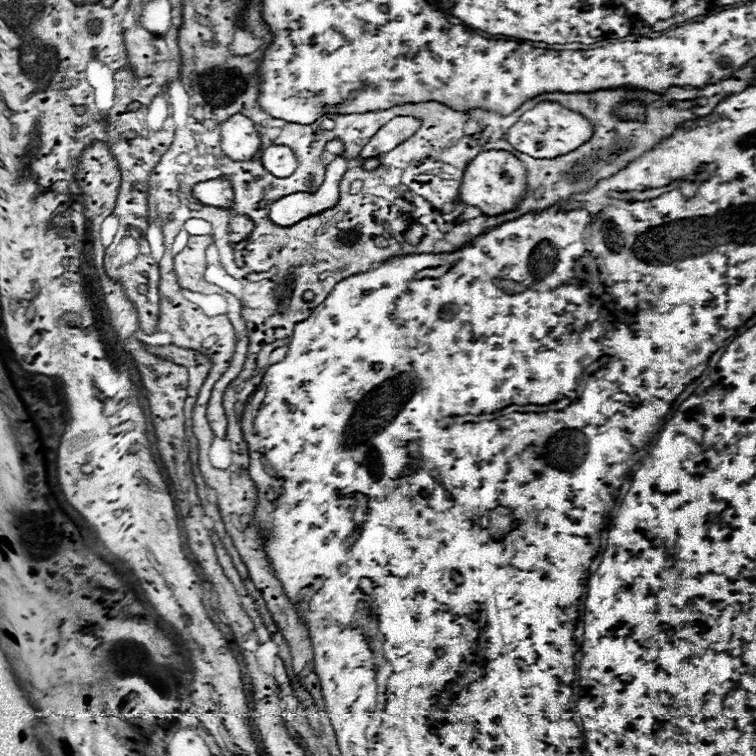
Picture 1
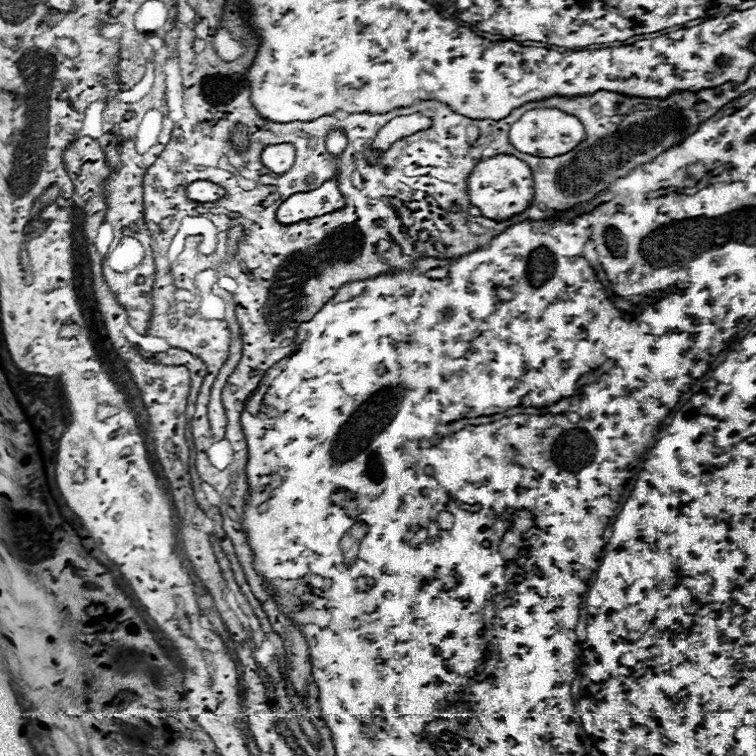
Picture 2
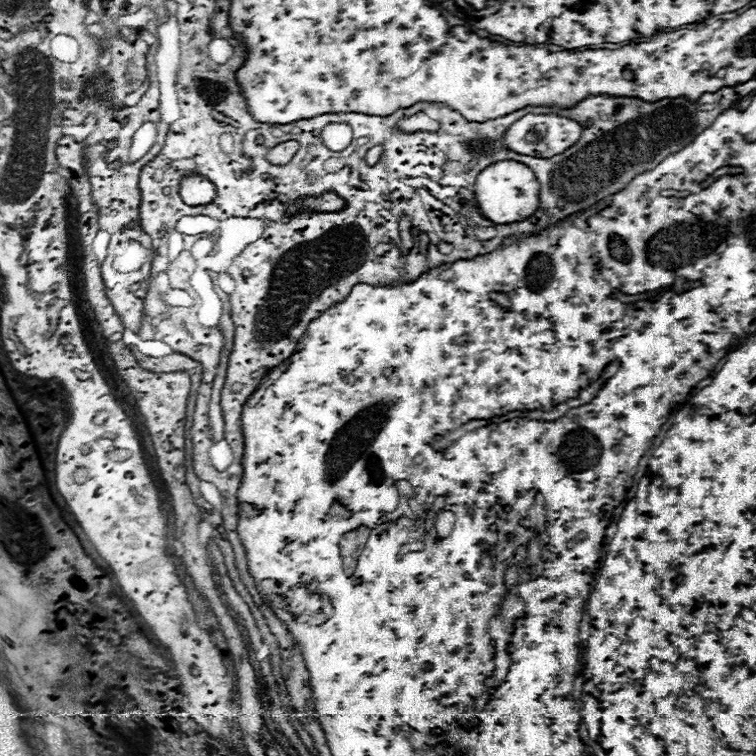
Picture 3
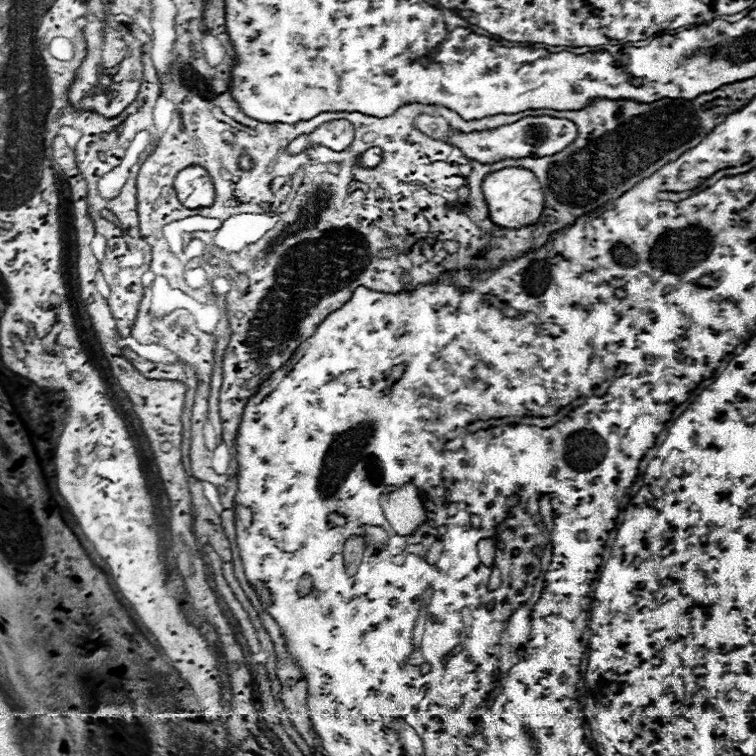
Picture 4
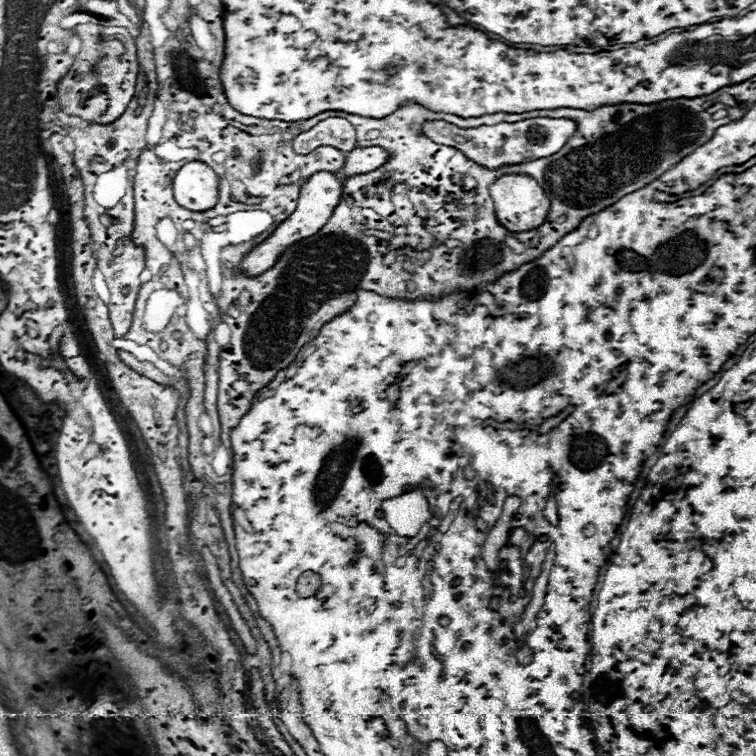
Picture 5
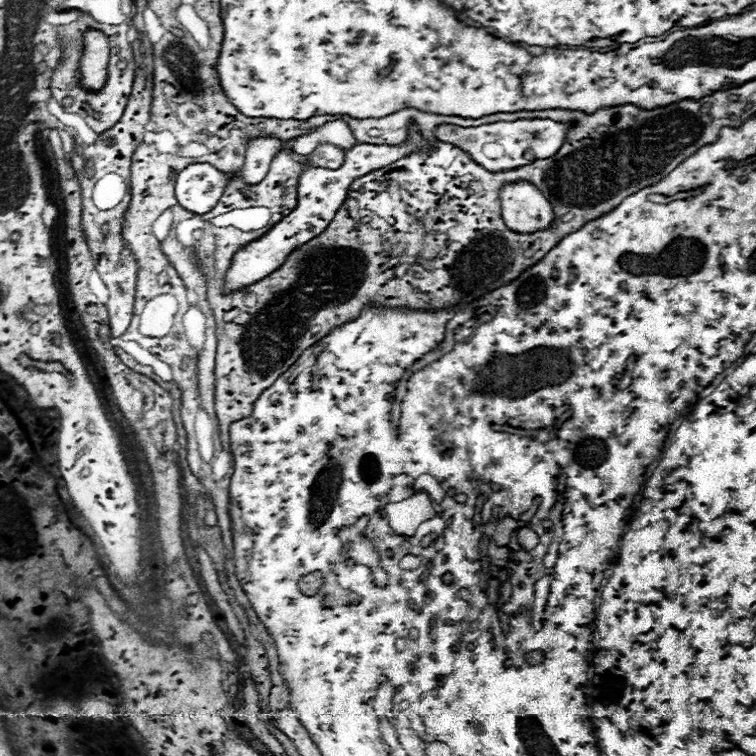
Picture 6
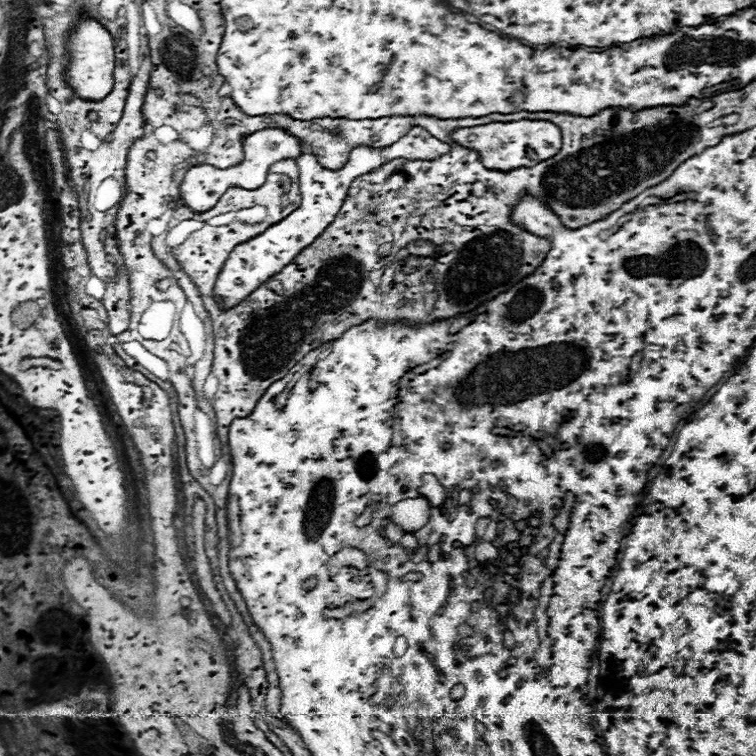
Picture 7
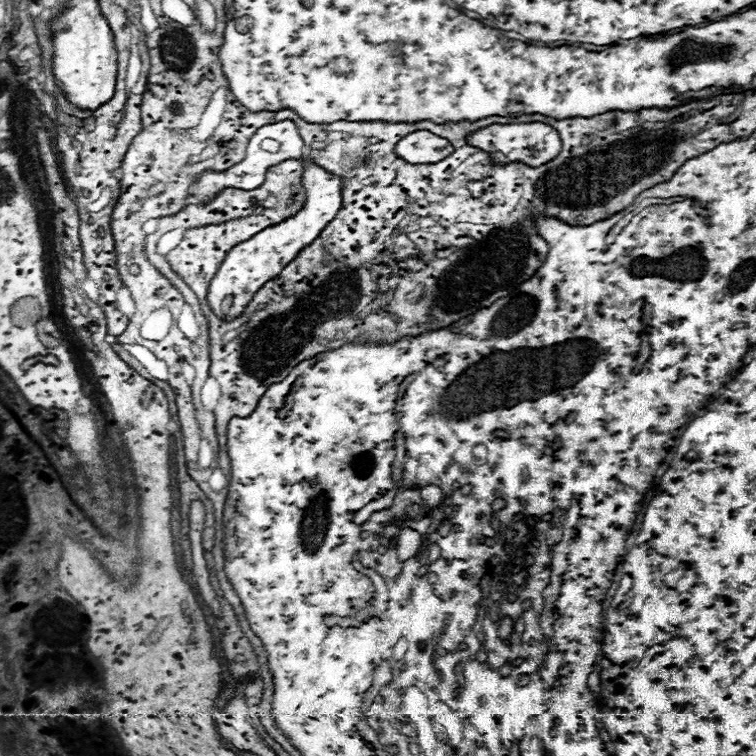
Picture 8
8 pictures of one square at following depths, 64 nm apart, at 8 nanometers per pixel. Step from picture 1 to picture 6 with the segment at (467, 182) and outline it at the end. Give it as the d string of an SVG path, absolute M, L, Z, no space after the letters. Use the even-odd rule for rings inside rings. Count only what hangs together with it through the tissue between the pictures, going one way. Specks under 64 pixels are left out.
M518 180L500 190L500 214L510 230L532 233L550 224L550 202L534 184Z

